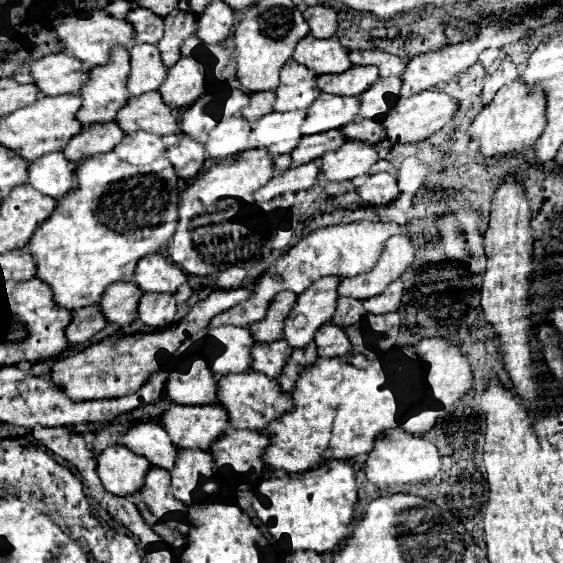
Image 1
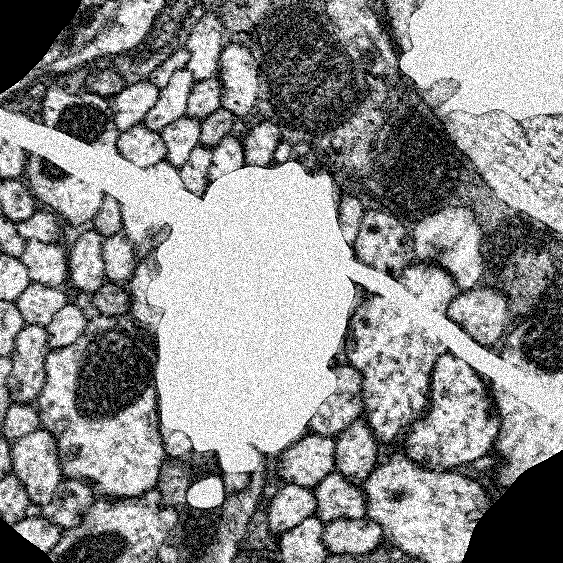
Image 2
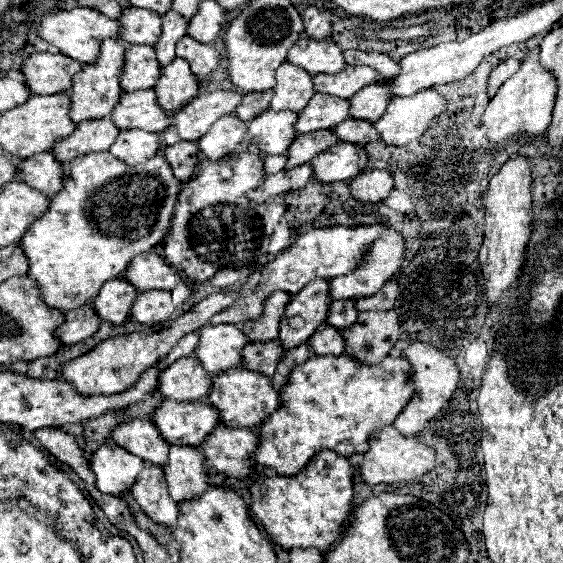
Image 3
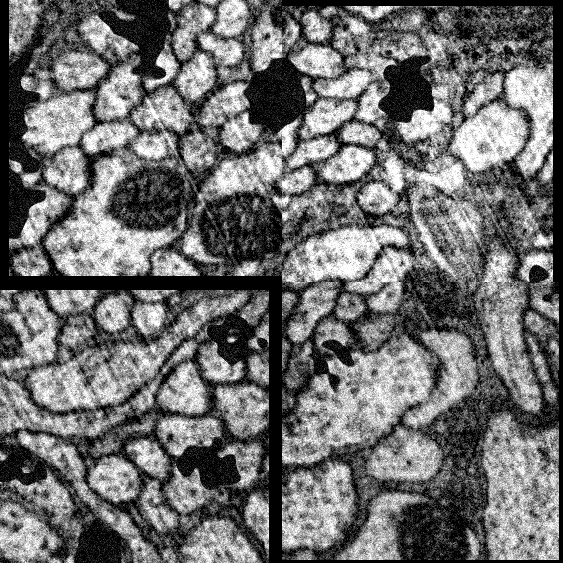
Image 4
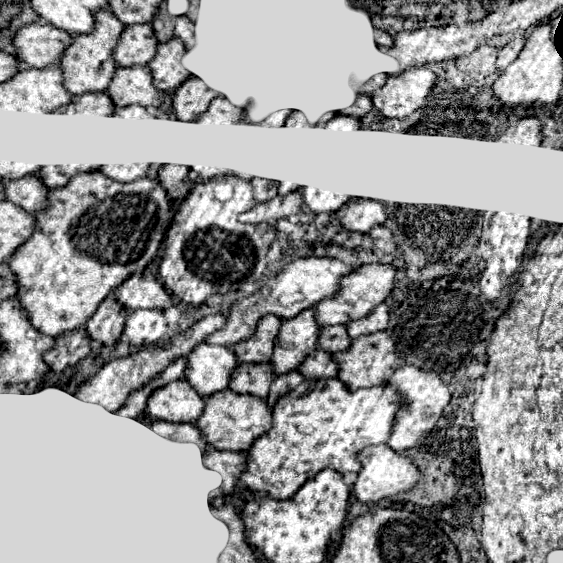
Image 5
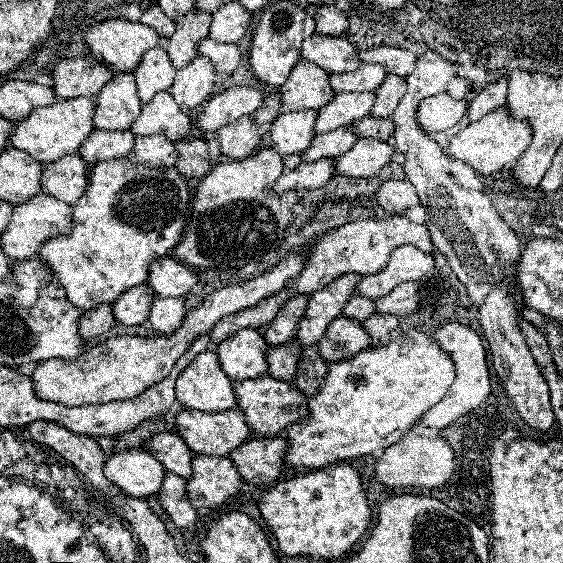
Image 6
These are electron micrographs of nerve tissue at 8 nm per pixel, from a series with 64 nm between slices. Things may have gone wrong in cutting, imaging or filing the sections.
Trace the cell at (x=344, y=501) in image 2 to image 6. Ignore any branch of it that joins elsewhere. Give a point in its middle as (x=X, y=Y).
(x=215, y=481)

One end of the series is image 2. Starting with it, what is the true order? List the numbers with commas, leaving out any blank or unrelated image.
2, 5, 3, 1, 4, 6

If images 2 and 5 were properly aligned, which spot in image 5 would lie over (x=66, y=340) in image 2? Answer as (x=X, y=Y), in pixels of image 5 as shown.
(x=106, y=174)

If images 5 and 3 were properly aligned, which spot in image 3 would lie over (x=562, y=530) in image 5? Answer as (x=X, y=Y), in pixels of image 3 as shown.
(x=562, y=519)

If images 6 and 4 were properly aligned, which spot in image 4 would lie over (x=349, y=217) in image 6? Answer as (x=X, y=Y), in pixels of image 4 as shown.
(x=339, y=222)

